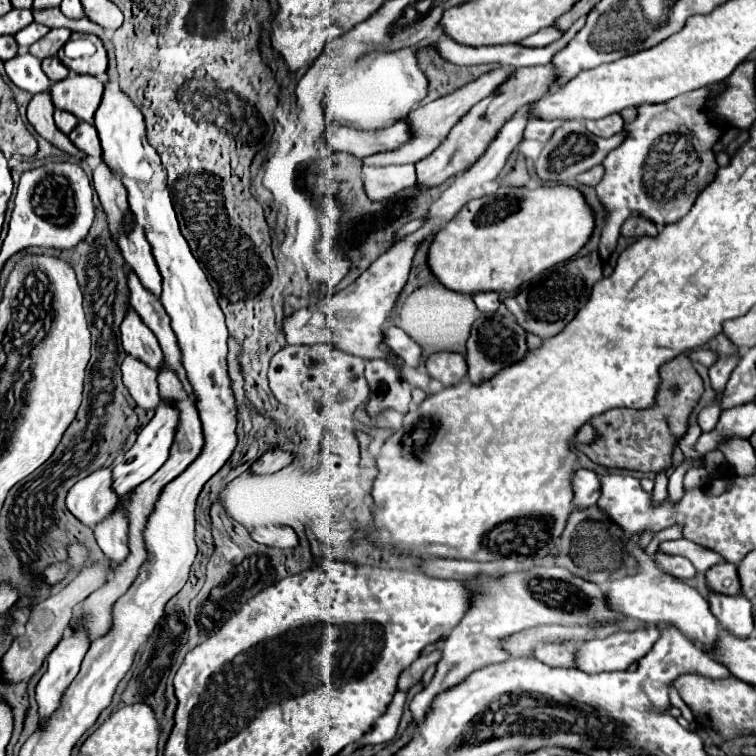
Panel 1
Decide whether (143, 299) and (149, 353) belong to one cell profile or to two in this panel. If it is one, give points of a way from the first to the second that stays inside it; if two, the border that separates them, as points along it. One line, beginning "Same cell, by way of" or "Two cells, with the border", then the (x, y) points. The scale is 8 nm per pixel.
Two cells, with the border (130, 307), (140, 315), (142, 321), (156, 335), (156, 339), (163, 351), (164, 361)

